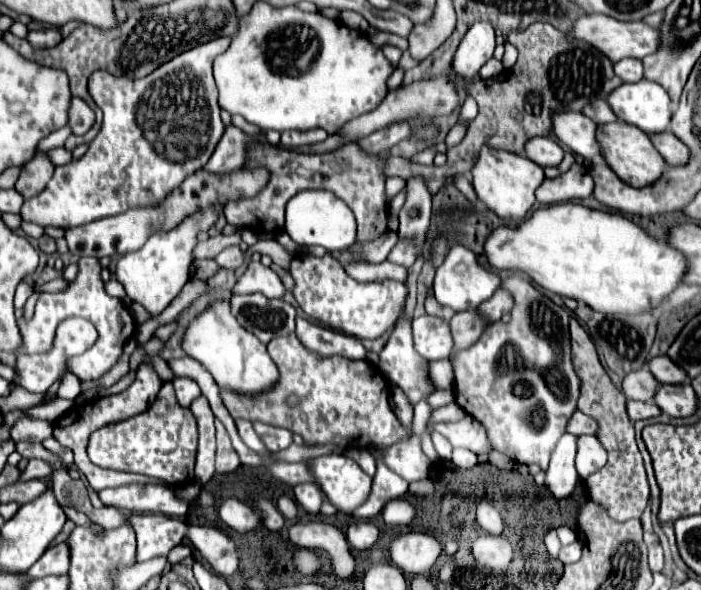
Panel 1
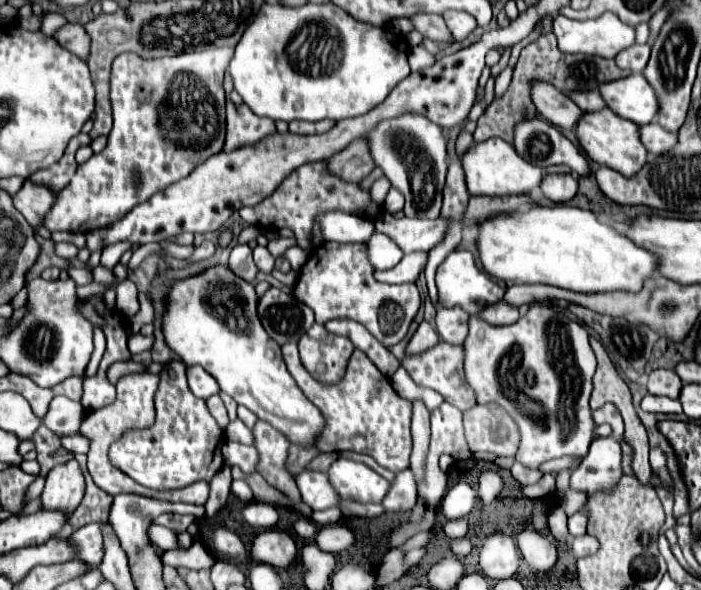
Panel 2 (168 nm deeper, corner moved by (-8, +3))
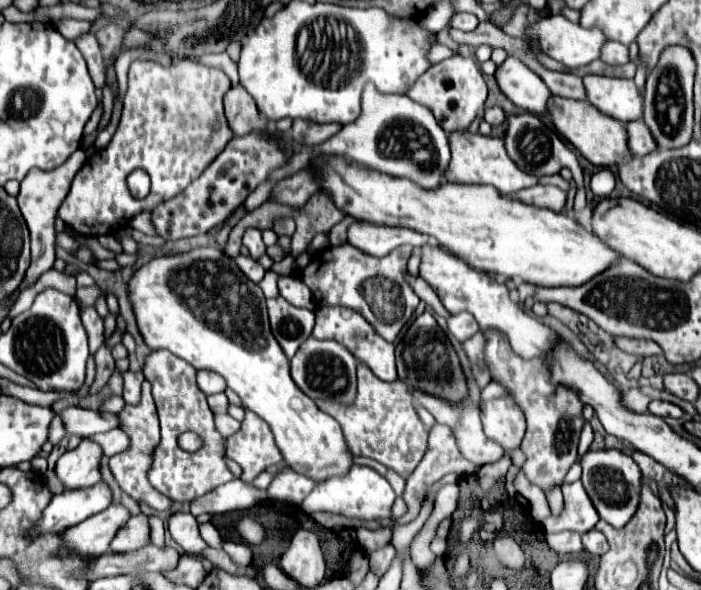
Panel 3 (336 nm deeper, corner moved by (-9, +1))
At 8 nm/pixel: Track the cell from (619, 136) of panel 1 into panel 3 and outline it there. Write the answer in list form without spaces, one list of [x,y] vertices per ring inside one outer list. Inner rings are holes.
[[[553,96],[549,100],[549,114],[553,118],[555,128],[595,166],[601,168],[611,168],[611,166],[619,166],[621,162],[625,162],[631,154],[629,154],[629,144],[627,144],[627,130],[625,124],[599,112],[591,102],[577,102],[577,100],[569,100],[569,98],[557,98]]]

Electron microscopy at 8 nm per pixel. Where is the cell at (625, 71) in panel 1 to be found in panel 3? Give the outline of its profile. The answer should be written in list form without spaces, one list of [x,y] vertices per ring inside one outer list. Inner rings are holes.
[[[607,42],[601,50],[601,60],[609,66],[621,66],[629,62],[629,48],[621,42]]]

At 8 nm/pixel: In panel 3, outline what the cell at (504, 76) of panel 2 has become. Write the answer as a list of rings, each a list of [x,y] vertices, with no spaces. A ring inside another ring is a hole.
[[[493,106],[493,108],[485,108],[485,120],[491,124],[491,126],[497,126],[501,124],[505,118],[505,112],[501,106]]]

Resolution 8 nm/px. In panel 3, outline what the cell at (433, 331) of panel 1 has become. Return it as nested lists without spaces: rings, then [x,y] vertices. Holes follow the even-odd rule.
[[[459,312],[459,314],[449,316],[447,326],[449,326],[449,334],[453,334],[459,342],[465,342],[475,332],[479,332],[479,324],[473,318],[473,314],[469,314],[469,312]]]

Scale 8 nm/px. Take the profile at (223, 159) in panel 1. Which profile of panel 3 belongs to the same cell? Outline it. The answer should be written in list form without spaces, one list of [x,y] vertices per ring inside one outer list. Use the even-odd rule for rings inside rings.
[[[231,88],[225,94],[225,118],[233,136],[245,136],[249,132],[259,132],[267,128],[267,118],[261,116],[253,98],[241,88]]]

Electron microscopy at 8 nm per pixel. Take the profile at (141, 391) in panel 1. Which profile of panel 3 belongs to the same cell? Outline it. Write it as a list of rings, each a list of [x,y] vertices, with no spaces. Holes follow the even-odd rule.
[[[147,380],[141,386],[141,402],[135,404],[135,406],[125,404],[125,408],[117,414],[117,420],[119,420],[119,428],[129,436],[129,448],[109,458],[109,470],[115,476],[119,488],[143,506],[149,506],[149,508],[161,510],[161,512],[171,510],[173,502],[167,496],[159,494],[153,486],[149,486],[149,482],[145,478],[145,470],[149,466],[149,454],[159,444],[159,420],[157,420],[155,402],[153,402],[153,396],[151,396],[151,384]]]

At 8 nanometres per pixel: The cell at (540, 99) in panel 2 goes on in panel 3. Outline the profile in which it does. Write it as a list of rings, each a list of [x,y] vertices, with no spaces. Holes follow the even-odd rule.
[[[509,56],[495,72],[495,78],[503,90],[503,94],[519,108],[531,114],[547,114],[549,104],[549,88],[533,70],[529,70],[523,62]]]

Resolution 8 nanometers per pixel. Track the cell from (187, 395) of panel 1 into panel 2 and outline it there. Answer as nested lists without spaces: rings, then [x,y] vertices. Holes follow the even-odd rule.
[[[190,366],[188,368],[188,384],[190,390],[198,396],[198,398],[208,398],[212,394],[218,394],[218,382],[214,380],[214,376],[210,376],[202,366]]]

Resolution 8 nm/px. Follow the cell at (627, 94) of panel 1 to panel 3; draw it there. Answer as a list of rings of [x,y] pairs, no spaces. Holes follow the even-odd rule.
[[[585,76],[583,84],[587,90],[587,100],[597,110],[625,124],[639,120],[643,116],[643,96],[633,80]]]

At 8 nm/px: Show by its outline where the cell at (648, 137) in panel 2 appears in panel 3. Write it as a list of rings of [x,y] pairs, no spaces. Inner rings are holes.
[[[643,120],[629,122],[627,132],[629,132],[629,150],[635,158],[641,158],[641,156],[657,150],[657,142]]]

